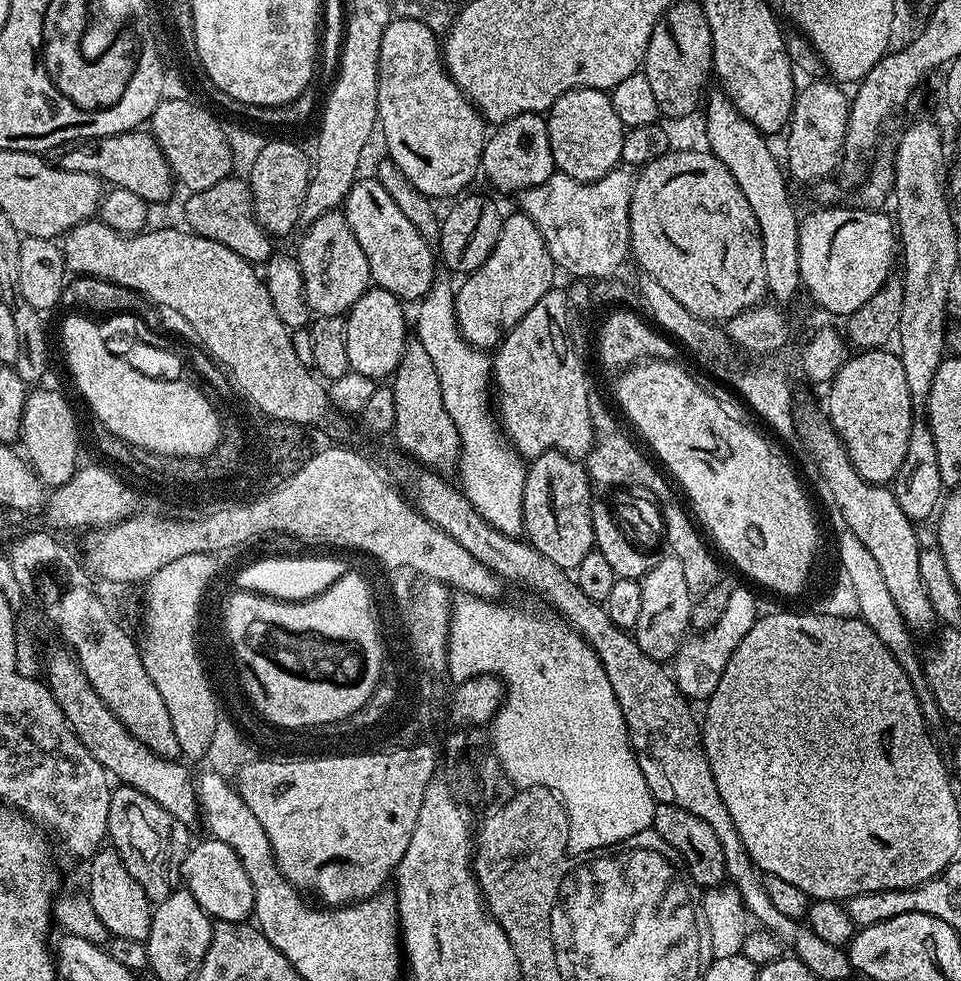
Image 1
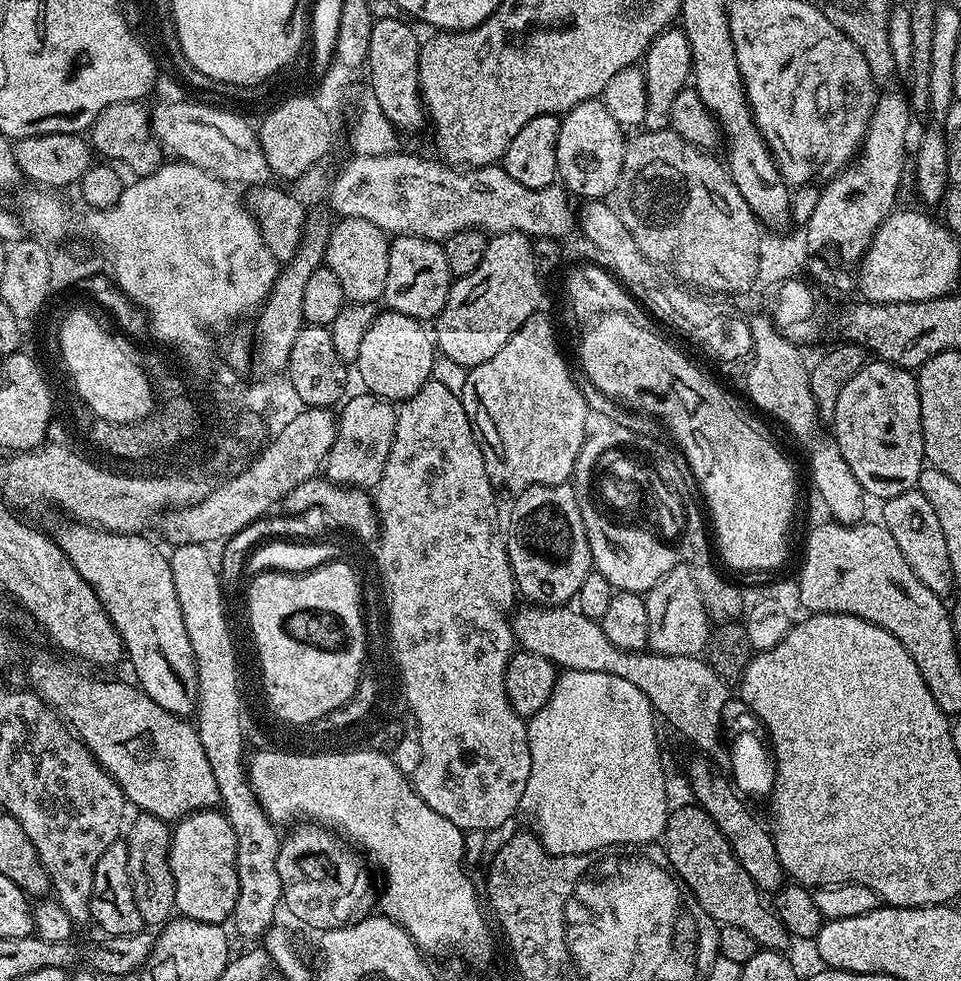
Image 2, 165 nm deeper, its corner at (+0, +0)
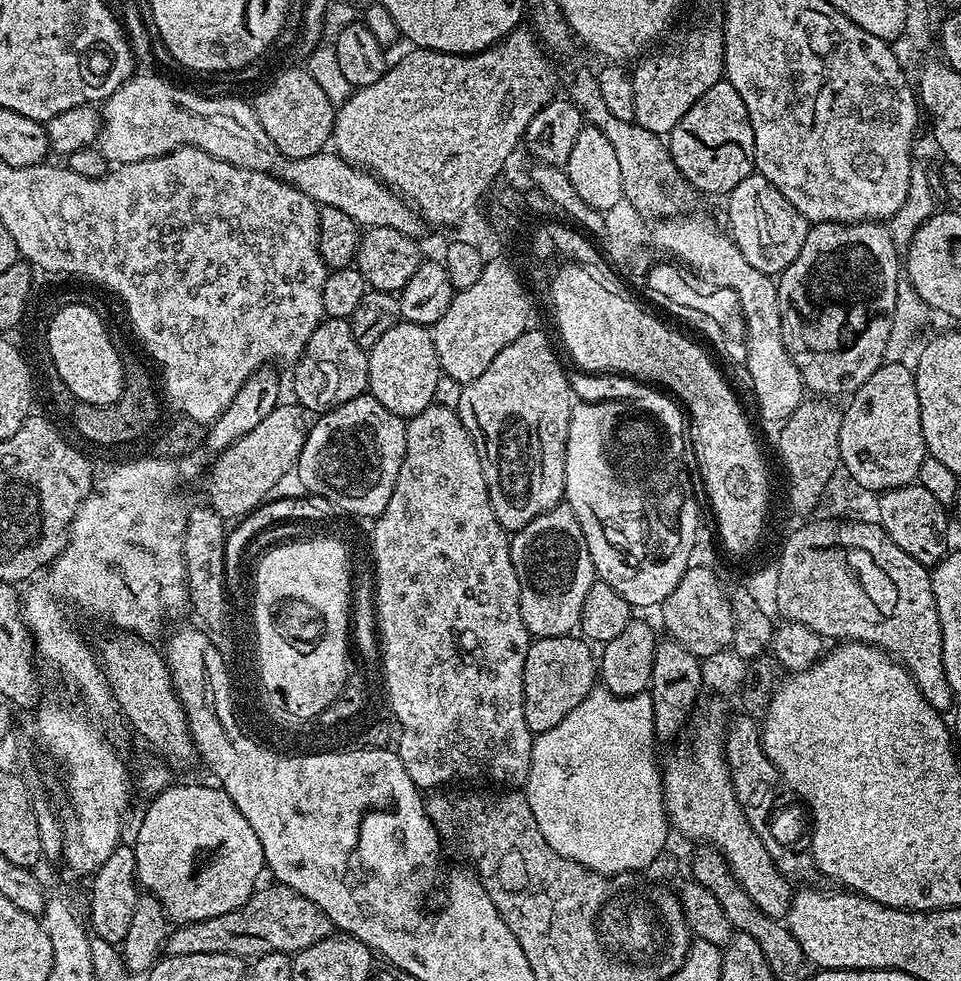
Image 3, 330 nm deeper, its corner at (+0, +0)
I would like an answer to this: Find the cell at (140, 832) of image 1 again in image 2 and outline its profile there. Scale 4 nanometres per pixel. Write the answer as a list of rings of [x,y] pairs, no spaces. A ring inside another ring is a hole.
[[[137,815],[137,820],[127,825],[126,843],[130,858],[130,886],[134,890],[134,906],[138,906],[138,914],[145,925],[163,926],[173,919],[176,912],[176,895],[174,894],[174,874],[170,866],[170,850],[172,849],[172,828],[157,816]]]

